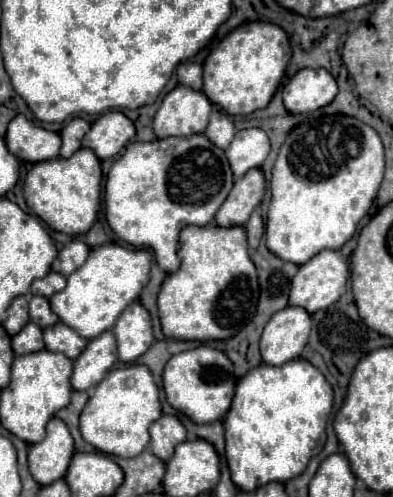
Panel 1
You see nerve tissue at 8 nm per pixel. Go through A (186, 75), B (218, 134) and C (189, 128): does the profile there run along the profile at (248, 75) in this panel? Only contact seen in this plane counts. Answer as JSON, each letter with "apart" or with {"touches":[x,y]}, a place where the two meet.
{"A":{"touches":[202,76]},"B":{"touches":[223,111]},"C":{"touches":[208,98]}}

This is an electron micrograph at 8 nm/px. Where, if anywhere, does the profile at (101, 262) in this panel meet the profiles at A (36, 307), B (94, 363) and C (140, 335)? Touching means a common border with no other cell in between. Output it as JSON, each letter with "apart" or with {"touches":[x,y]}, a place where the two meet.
{"A":{"touches":[52,310]},"B":{"touches":[100,334]},"C":{"touches":[122,312]}}

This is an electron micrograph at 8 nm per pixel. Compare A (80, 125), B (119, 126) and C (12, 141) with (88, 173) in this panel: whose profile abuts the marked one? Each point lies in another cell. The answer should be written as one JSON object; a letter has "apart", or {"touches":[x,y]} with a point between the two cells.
{"A":{"touches":[71,155]},"B":{"touches":[92,151]},"C":{"touches":[44,161]}}

